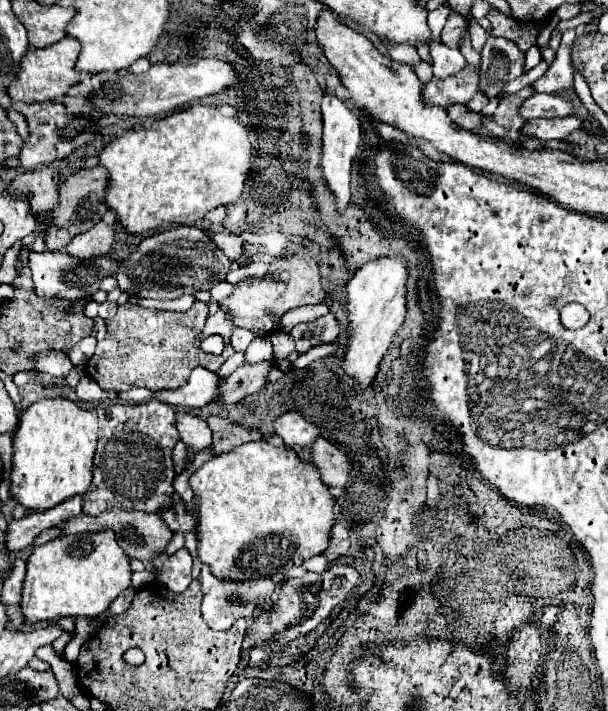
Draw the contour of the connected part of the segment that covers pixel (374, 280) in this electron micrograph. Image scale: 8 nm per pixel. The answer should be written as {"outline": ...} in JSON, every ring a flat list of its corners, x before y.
{"outline":[[403,255,377,257,355,271,353,281,347,283,347,311,349,311,349,347,345,353,345,371,355,377,357,387,367,387,377,375,379,363,385,357,393,335,403,325,407,315,407,281,409,263]]}

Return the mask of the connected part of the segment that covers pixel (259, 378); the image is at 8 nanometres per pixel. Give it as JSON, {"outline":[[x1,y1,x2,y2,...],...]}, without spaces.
{"outline":[[259,361,239,367,227,377,227,385,223,385,223,397,219,397,219,403,237,403,245,395,257,393,261,387,265,387,273,367,275,361]]}

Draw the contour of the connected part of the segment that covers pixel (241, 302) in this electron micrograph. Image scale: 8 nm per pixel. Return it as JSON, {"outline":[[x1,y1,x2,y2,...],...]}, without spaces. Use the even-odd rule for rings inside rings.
{"outline":[[299,251,299,253,295,253,295,255,287,255,285,261,275,261,275,263,271,263,267,273,271,273,271,275,275,275,275,277,279,277,279,279,273,281,273,279,263,277,263,279,255,279,255,281,249,281,249,279,241,281,241,283,235,287,233,295,231,295,229,299,225,299,225,301,219,303,219,305,221,305,221,311,217,311,215,315,209,315,207,325,205,325,205,329,203,329,203,337,217,333,217,335,225,337,225,343,229,343,231,327,233,327,233,325,231,325,229,319,225,319,225,311,231,311,231,313,233,313,233,323,235,323,237,327,245,327,245,329,253,331,257,337,271,337,271,335,279,329,279,319,281,319,285,313,289,313,289,311,295,309,295,307,301,307,301,305,325,303,327,297,329,297,329,293,327,293,327,291,323,289,323,285,321,285,319,263,317,263,311,255,307,255,307,253,303,253,303,251],[281,271,287,273,287,281,281,279]]}

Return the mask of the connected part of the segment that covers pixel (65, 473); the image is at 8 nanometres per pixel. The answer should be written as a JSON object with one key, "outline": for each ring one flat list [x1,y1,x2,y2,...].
{"outline":[[41,399,27,407,13,439,11,495,31,511,45,511,73,495,85,493,93,479,97,431,97,415,81,409,71,399]]}

